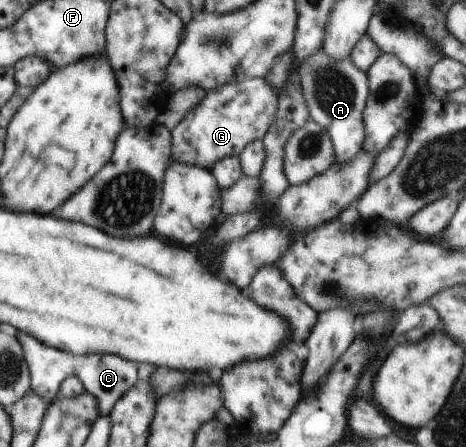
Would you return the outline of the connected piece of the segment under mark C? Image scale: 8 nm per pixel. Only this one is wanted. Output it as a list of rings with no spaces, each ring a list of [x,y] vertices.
[[[19,331],[17,333],[18,341],[21,343],[26,363],[28,364],[28,371],[30,372],[30,390],[39,396],[47,400],[53,400],[58,396],[60,384],[66,378],[77,377],[84,386],[84,390],[92,394],[97,401],[98,414],[101,417],[110,416],[110,412],[113,410],[115,403],[139,380],[139,370],[135,362],[131,360],[125,360],[125,358],[119,358],[119,356],[99,356],[99,354],[88,355],[74,355],[58,348],[50,347],[46,345],[42,340],[35,338],[33,335],[26,332]]]

